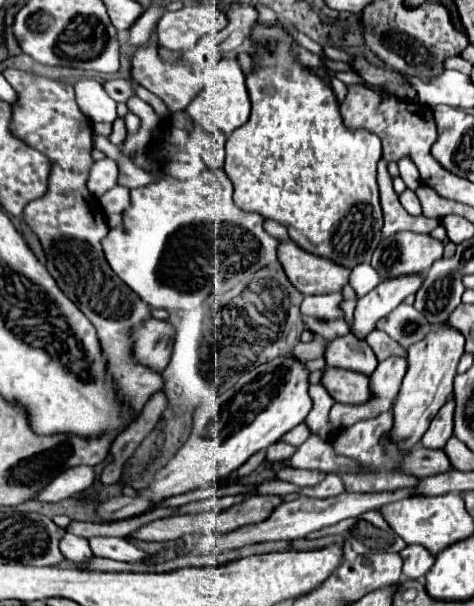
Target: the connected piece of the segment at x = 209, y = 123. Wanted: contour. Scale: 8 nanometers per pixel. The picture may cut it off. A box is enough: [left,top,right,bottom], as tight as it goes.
[187,59,251,135]

